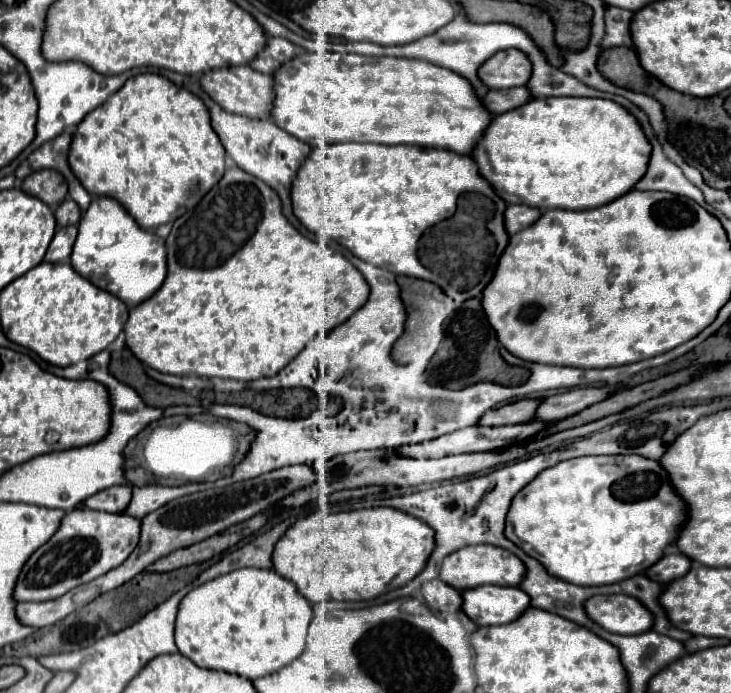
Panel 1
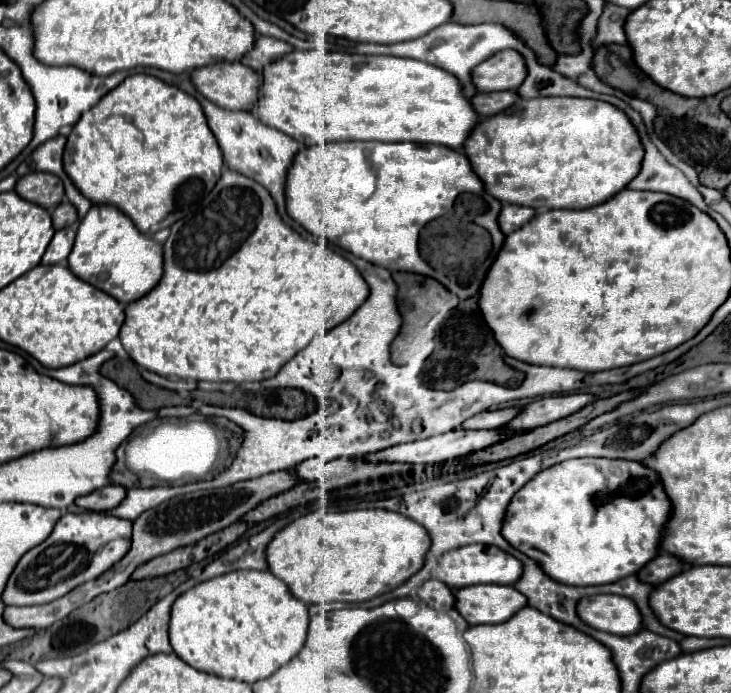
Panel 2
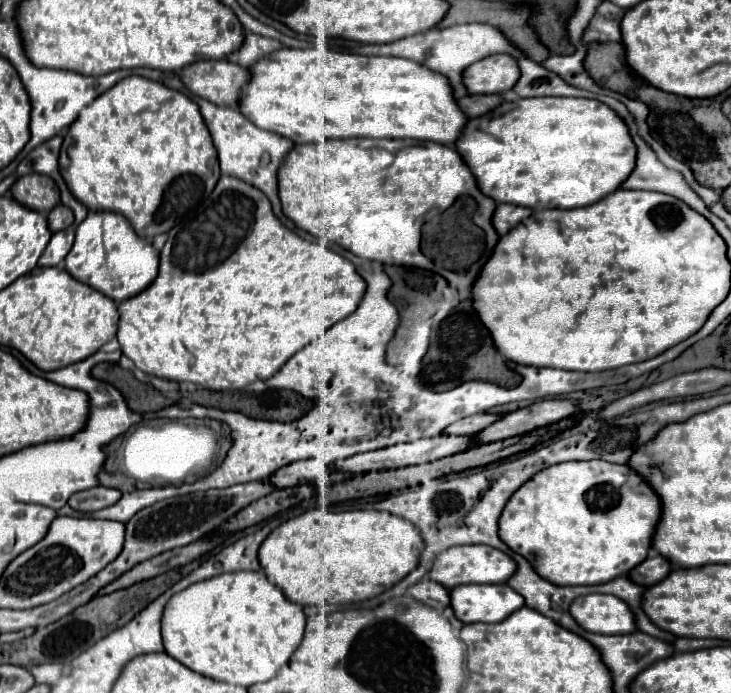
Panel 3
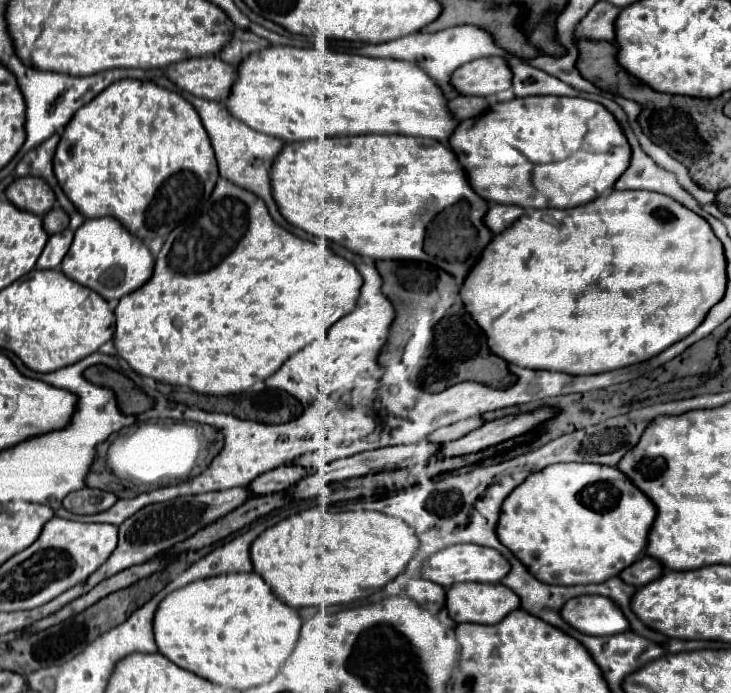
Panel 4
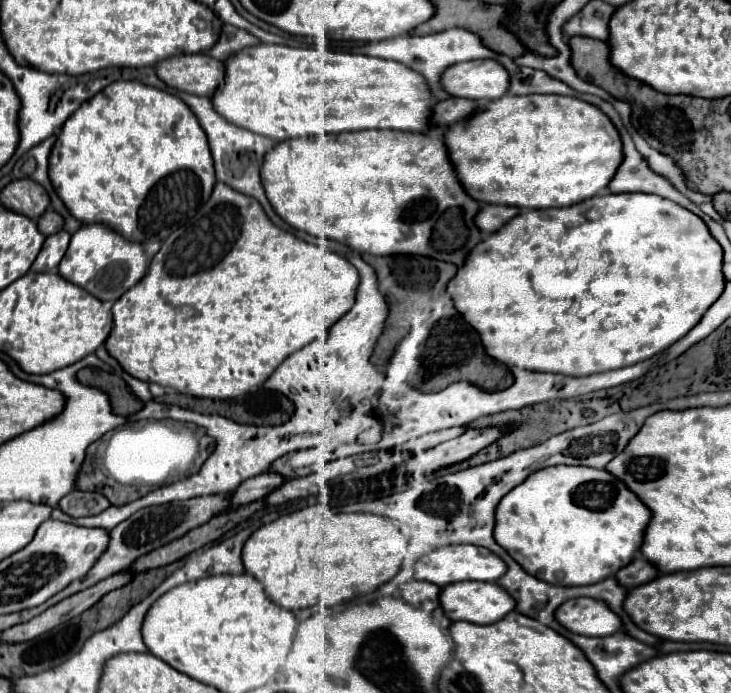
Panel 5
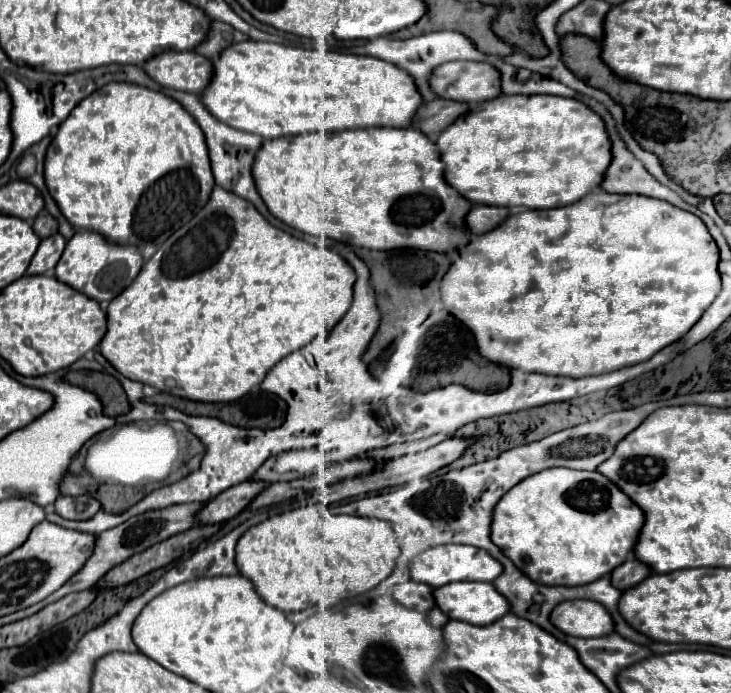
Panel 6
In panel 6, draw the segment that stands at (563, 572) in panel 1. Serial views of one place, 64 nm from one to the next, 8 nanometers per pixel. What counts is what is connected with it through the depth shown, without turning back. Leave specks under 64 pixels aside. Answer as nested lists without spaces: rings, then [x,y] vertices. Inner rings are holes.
[[[552,468],[522,480],[504,494],[494,508],[492,542],[500,546],[502,552],[516,564],[516,568],[520,568],[530,580],[550,586],[578,586],[608,576],[612,574],[612,568],[624,564],[636,546],[642,524],[644,512],[600,472]]]

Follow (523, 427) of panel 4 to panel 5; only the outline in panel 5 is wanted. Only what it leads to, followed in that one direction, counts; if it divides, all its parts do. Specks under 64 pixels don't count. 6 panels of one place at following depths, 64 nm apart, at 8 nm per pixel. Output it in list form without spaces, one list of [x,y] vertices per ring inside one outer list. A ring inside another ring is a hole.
[[[484,428],[484,432],[472,430],[472,432],[464,432],[462,436],[448,440],[440,446],[434,446],[418,456],[414,456],[412,460],[408,460],[404,466],[400,466],[396,472],[404,472],[404,474],[414,474],[414,472],[434,472],[438,468],[462,462],[474,454],[478,454],[482,448],[486,448],[492,440],[496,440],[496,436],[500,436],[500,432],[496,432],[496,428]]]

